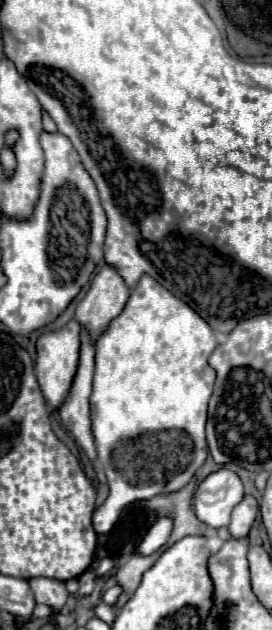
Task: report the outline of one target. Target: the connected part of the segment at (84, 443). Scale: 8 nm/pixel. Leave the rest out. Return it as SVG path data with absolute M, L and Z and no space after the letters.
M81 330L81 356L79 356L77 378L73 380L69 398L59 408L63 426L73 434L75 444L87 454L91 462L97 460L95 438L91 432L91 414L89 414L89 396L93 384L93 356L95 356L95 348L89 342L87 332Z

